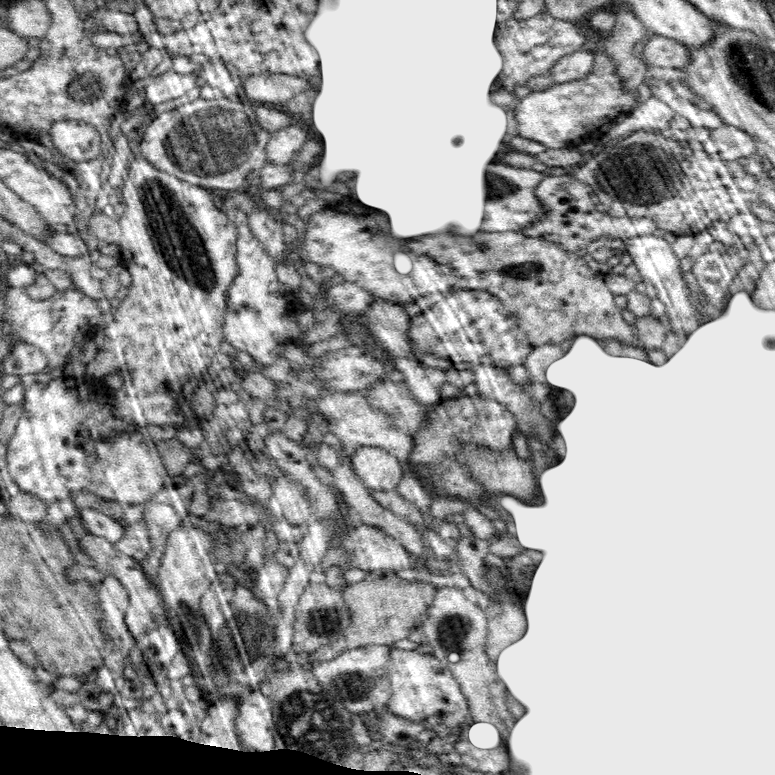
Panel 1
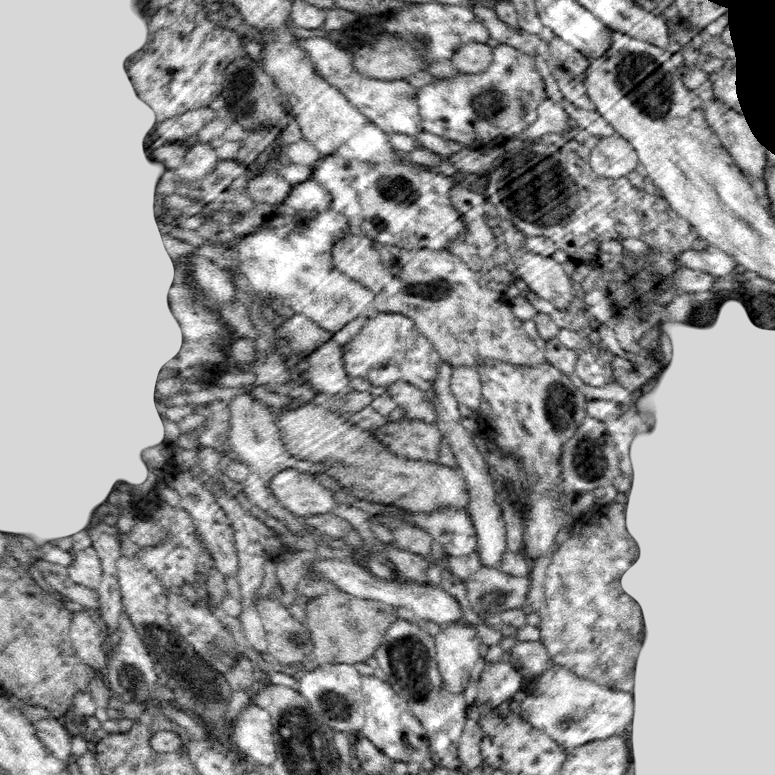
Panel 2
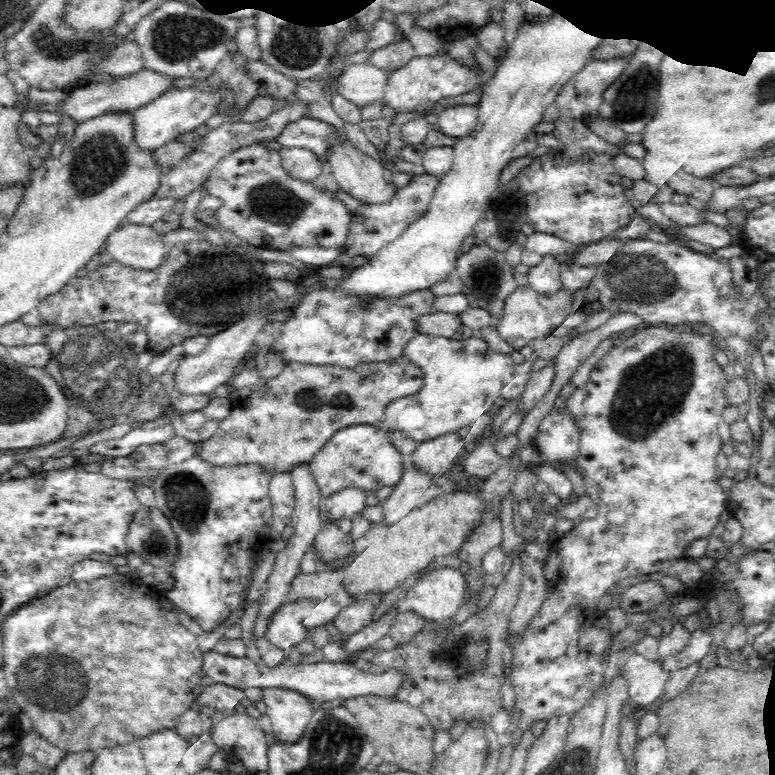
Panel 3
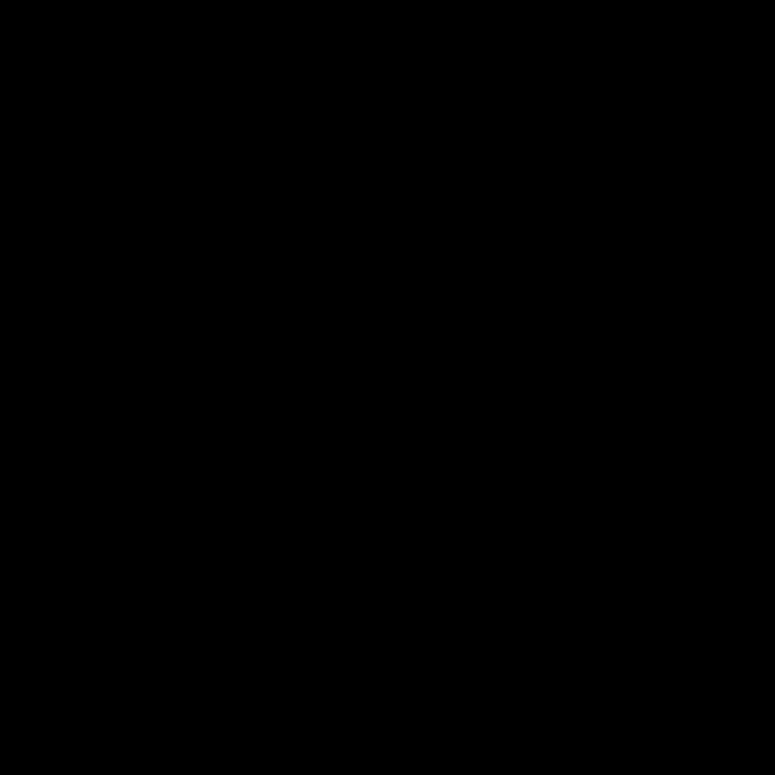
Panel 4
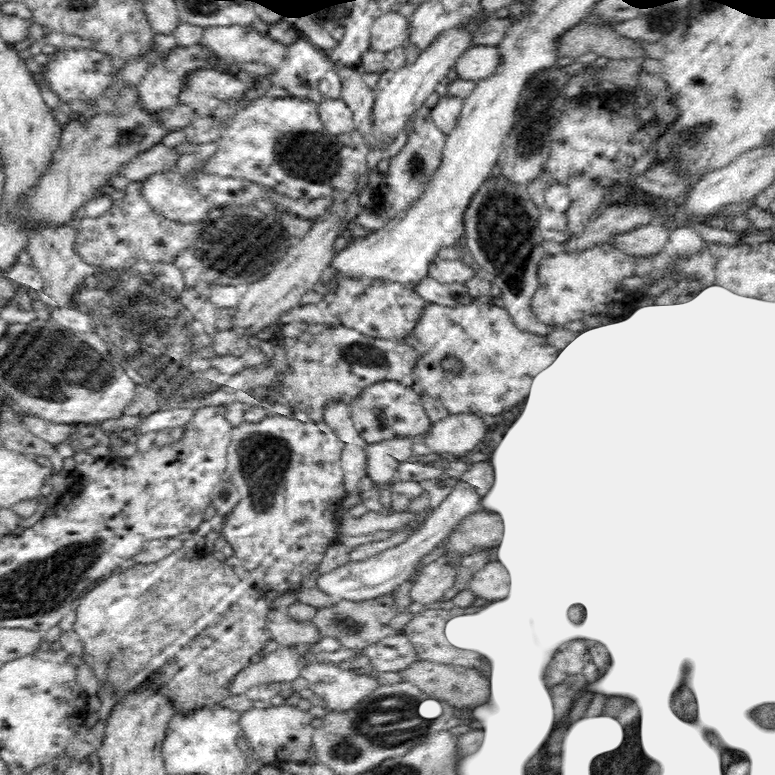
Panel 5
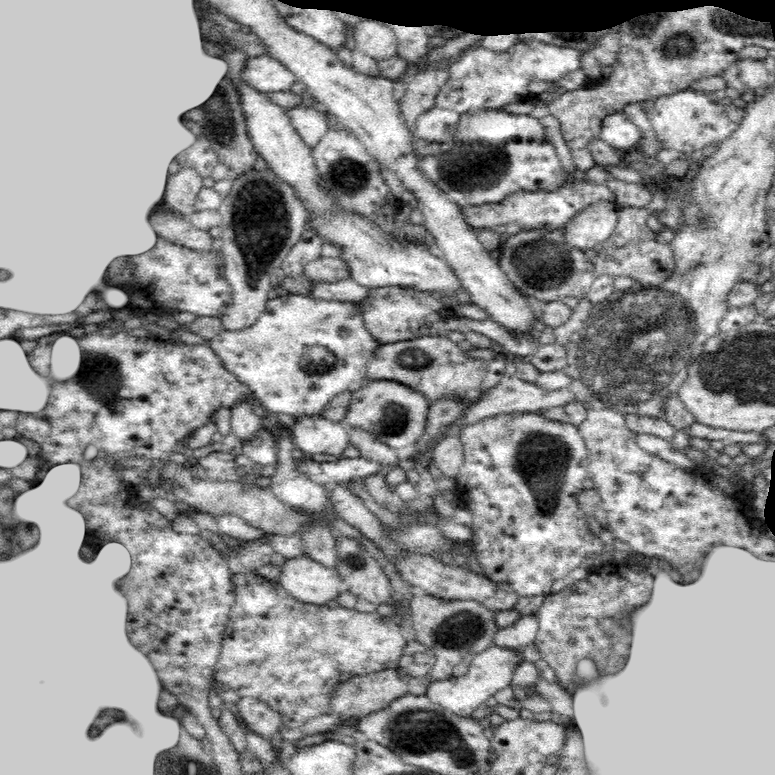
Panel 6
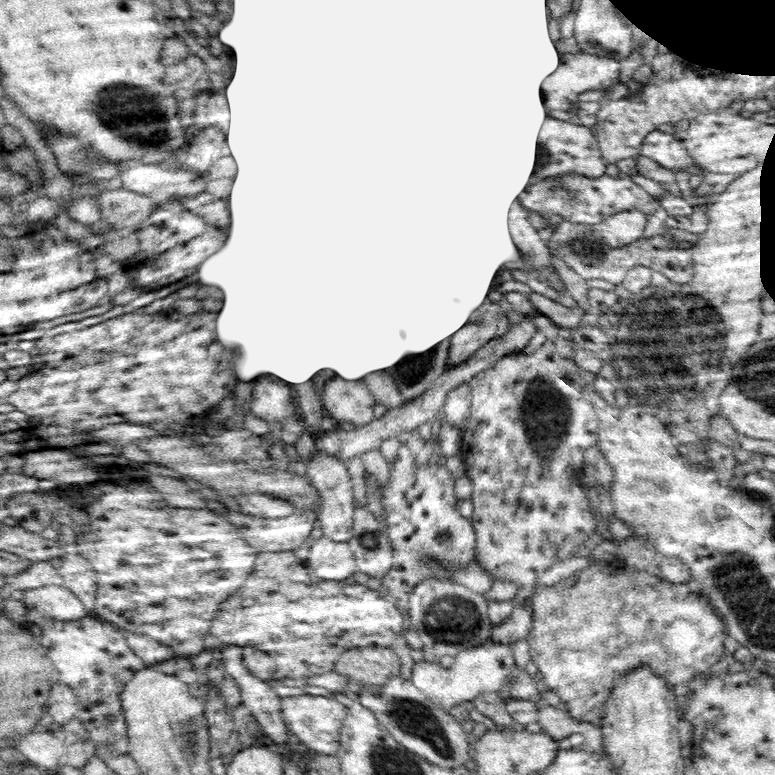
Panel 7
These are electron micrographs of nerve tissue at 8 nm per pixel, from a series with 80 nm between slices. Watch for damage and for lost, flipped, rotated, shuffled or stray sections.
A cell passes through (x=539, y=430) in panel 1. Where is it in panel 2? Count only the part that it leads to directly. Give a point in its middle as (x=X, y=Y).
(x=410, y=398)

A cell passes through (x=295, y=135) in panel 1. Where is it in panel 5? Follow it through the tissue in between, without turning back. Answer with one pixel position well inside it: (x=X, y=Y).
(x=588, y=197)

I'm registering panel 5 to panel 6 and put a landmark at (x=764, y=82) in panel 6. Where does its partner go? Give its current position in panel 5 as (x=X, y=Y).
(x=0, y=35)

